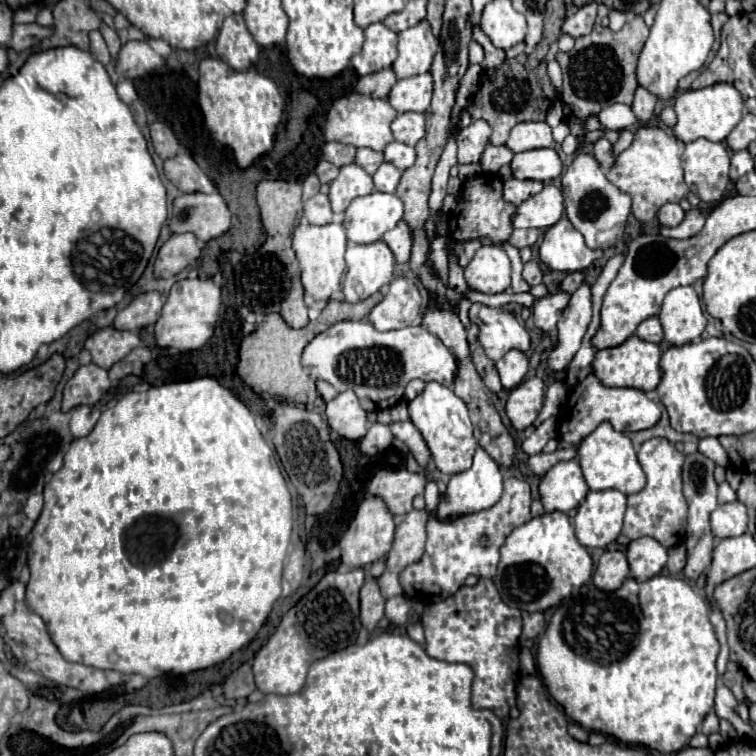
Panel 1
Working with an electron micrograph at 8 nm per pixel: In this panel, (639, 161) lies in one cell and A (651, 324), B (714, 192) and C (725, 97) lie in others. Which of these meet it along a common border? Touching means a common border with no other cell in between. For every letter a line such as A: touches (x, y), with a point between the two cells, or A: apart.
A: apart
B: touches (683, 169)
C: touches (677, 137)

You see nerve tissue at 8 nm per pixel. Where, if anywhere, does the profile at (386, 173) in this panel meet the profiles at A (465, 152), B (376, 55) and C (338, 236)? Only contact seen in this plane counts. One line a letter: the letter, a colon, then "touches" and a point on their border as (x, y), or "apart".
A: apart
B: apart
C: apart

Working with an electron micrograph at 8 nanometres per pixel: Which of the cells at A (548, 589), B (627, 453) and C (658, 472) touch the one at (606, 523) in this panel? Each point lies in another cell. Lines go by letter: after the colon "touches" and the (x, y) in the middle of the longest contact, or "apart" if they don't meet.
A: touches (577, 537)
B: touches (610, 488)
C: touches (624, 514)

